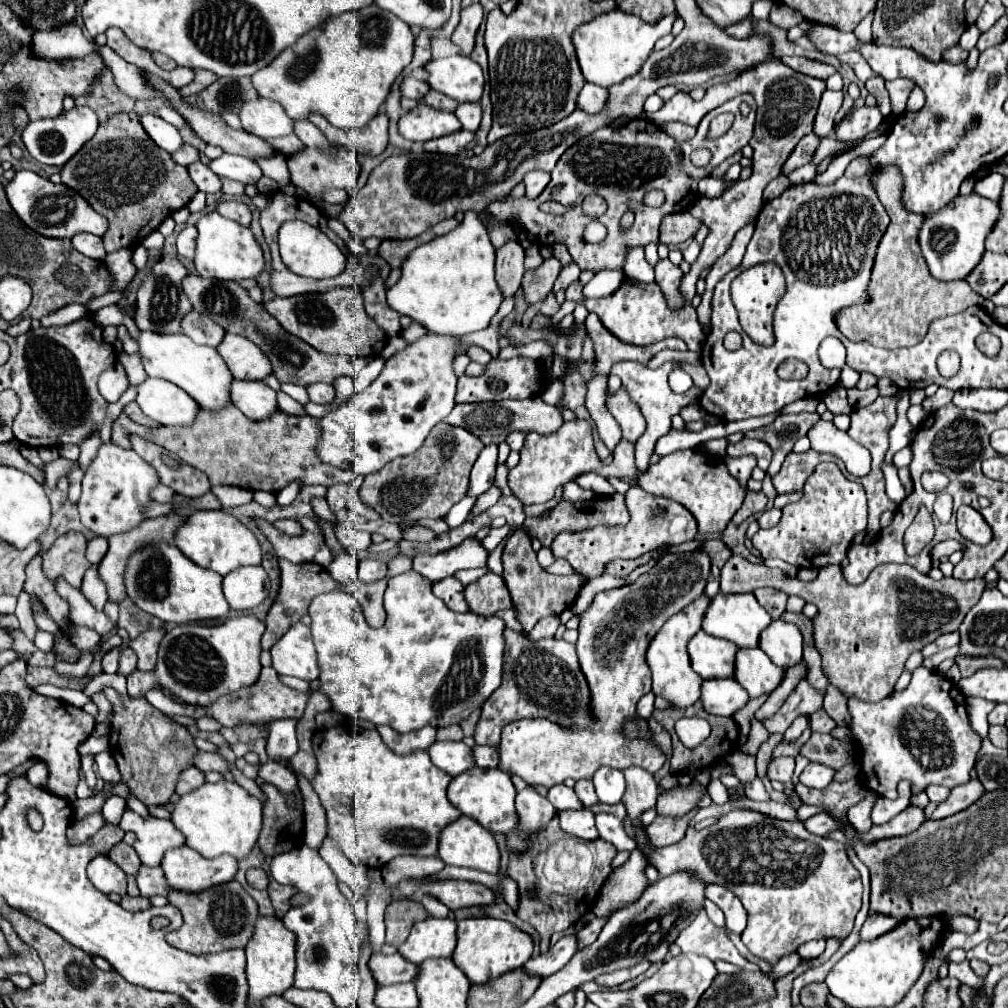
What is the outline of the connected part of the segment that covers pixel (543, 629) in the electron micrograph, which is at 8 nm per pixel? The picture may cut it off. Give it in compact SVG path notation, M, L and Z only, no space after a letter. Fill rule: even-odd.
M545 617L545 619L539 619L537 621L537 625L527 633L527 637L531 641L553 637L555 631L557 631L557 627L559 627L559 617Z

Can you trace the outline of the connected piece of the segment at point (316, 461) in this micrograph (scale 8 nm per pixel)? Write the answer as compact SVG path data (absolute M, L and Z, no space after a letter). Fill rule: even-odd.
M227 405L219 413L199 411L195 425L191 427L159 427L149 429L131 421L125 413L113 425L113 433L119 433L119 445L129 447L127 433L141 435L147 441L159 443L167 451L175 453L185 463L207 473L211 485L235 485L251 491L281 491L289 481L301 479L303 485L325 485L351 483L355 473L337 469L329 463L323 463L317 455L319 445L319 419L315 417L293 417L283 411L267 421L251 421L235 405Z

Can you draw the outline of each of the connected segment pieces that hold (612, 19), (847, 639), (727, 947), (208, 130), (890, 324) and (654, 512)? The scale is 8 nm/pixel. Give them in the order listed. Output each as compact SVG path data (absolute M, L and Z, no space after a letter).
M615 9L613 13L599 15L593 21L581 25L573 33L573 43L575 43L577 59L581 63L581 71L585 79L601 87L611 87L615 83L621 83L633 77L641 69L641 65L647 61L649 53L653 51L655 41L663 37L663 33L671 31L673 21L675 21L675 15L665 17L655 25L649 25L637 15Z
M731 555L729 561L721 569L721 593L751 593L759 587L773 587L779 591L785 591L787 595L799 595L807 603L817 605L817 615L813 623L813 637L815 647L821 653L823 659L823 673L829 679L831 685L835 685L847 699L857 697L861 701L881 701L887 695L893 693L895 681L903 673L903 665L907 657L913 651L921 651L927 643L935 641L935 637L943 633L957 631L967 611L975 605L975 601L981 597L985 589L985 579L971 579L961 581L955 577L943 577L939 581L931 579L929 575L919 573L911 565L895 565L895 563L883 563L877 565L865 583L861 585L845 585L841 567L839 565L827 565L827 569L821 569L815 581L803 583L797 577L783 575L779 569L769 569L765 565L749 563L747 559L739 555Z
M699 913L695 921L677 937L675 941L683 953L695 953L709 957L711 961L723 959L733 965L739 965L743 971L754 972L759 970L759 966L751 961L747 961L737 947L731 943L727 929L717 927L709 921L707 913Z
M147 73L147 79L149 79L149 83L157 89L157 91L161 91L161 95L187 119L187 123L189 123L189 127L205 141L205 143L209 143L209 145L219 145L219 147L223 147L227 153L237 153L237 155L243 155L243 157L251 157L251 159L263 159L263 157L273 157L277 151L275 151L275 147L271 147L271 143L267 143L265 139L261 139L261 137L255 137L255 135L251 135L251 133L247 133L247 131L235 131L235 129L231 129L231 127L227 127L225 125L225 121L221 119L221 115L213 115L213 113L203 113L201 109L195 109L195 107L189 107L189 105L185 105L183 103L183 99L179 99L179 93L171 87L171 85L167 85L163 79L159 79L159 77L153 77L153 75L149 75Z
M899 195L885 197L883 203L891 213L891 225L887 227L887 233L877 249L869 281L871 301L867 305L843 309L839 315L839 329L851 341L869 341L871 345L883 349L913 347L925 337L933 317L959 313L971 305L981 305L985 299L979 297L979 293L973 293L965 281L937 281L929 273L919 249L919 229L923 225L923 215L907 213L899 205Z
M631 487L625 501L631 515L631 521L627 525L596 526L579 533L559 533L551 543L555 557L567 559L575 571L583 573L587 579L593 579L601 575L603 565L611 559L635 559L659 545L681 545L695 539L697 521L677 501L651 497L651 493L643 493L643 489L639 487Z

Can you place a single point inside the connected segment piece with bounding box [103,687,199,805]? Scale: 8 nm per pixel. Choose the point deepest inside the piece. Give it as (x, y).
(151, 749)

